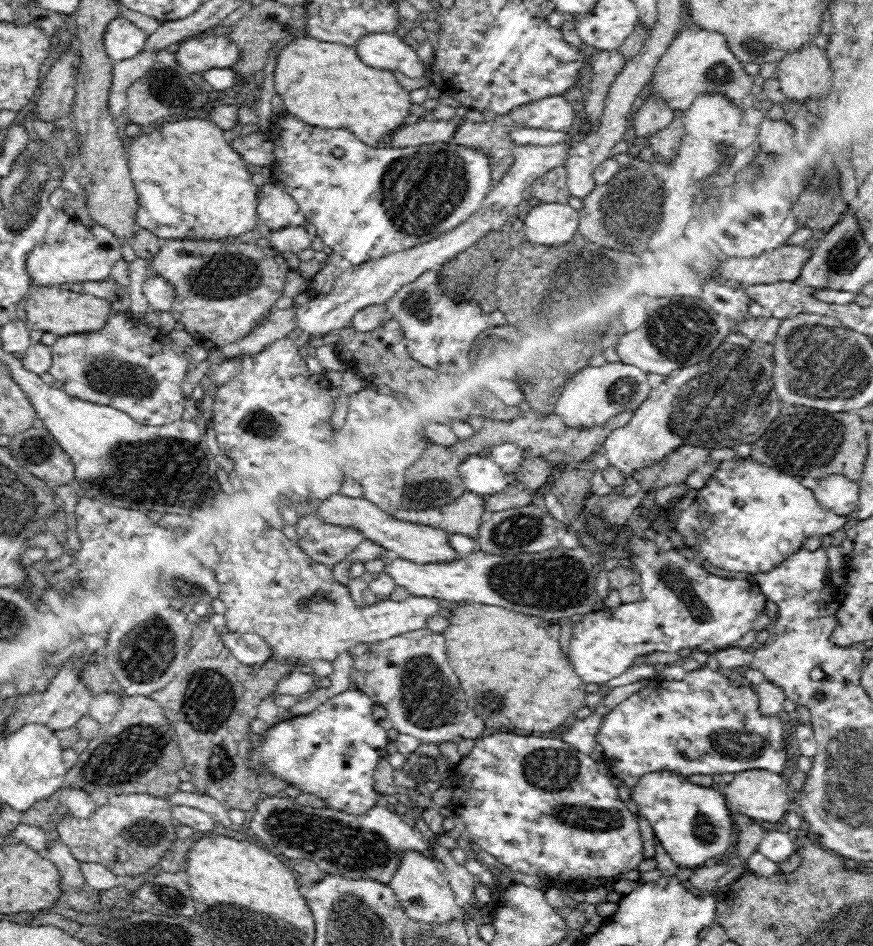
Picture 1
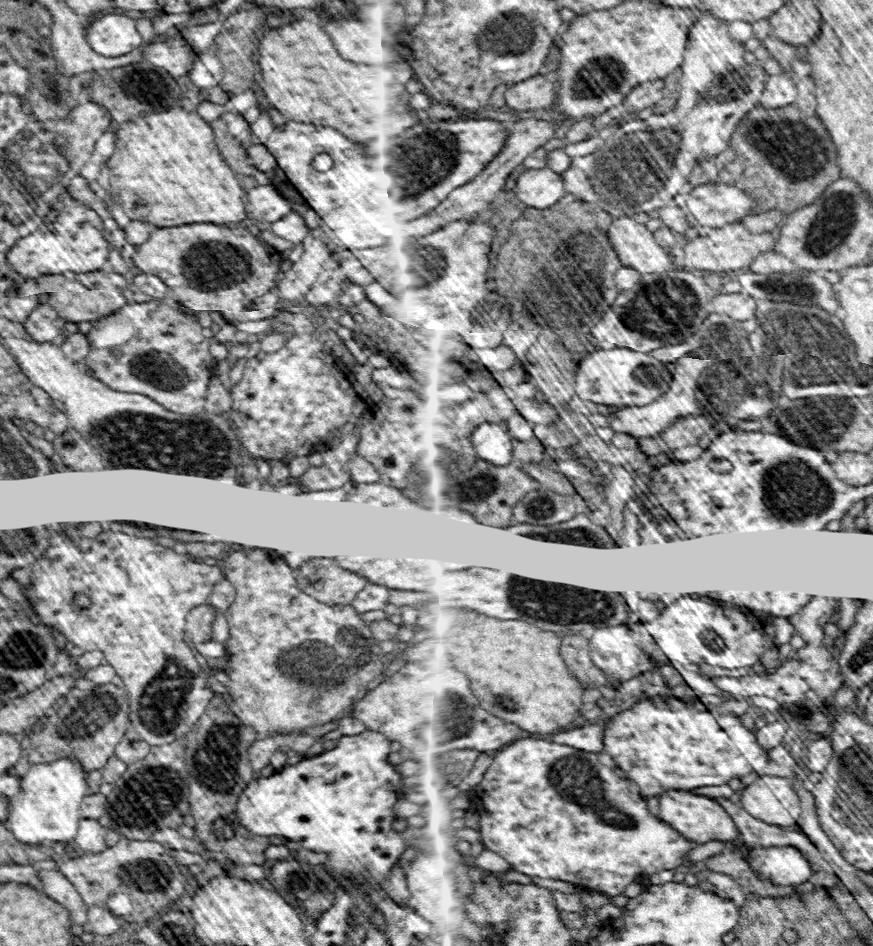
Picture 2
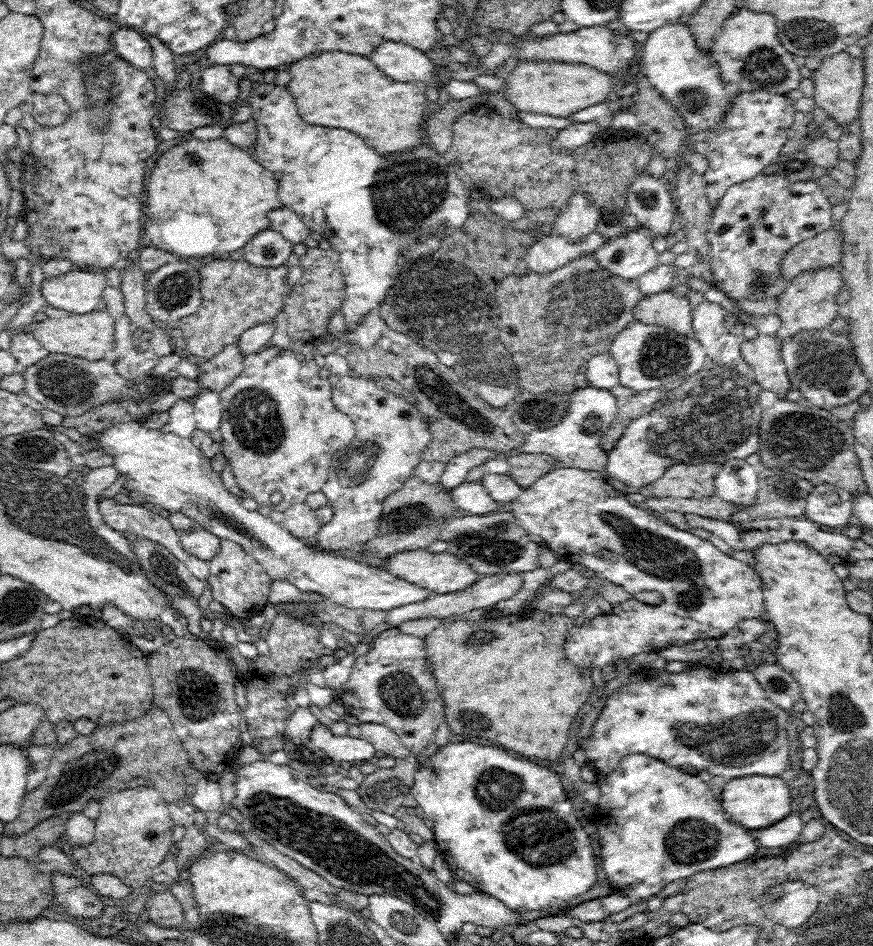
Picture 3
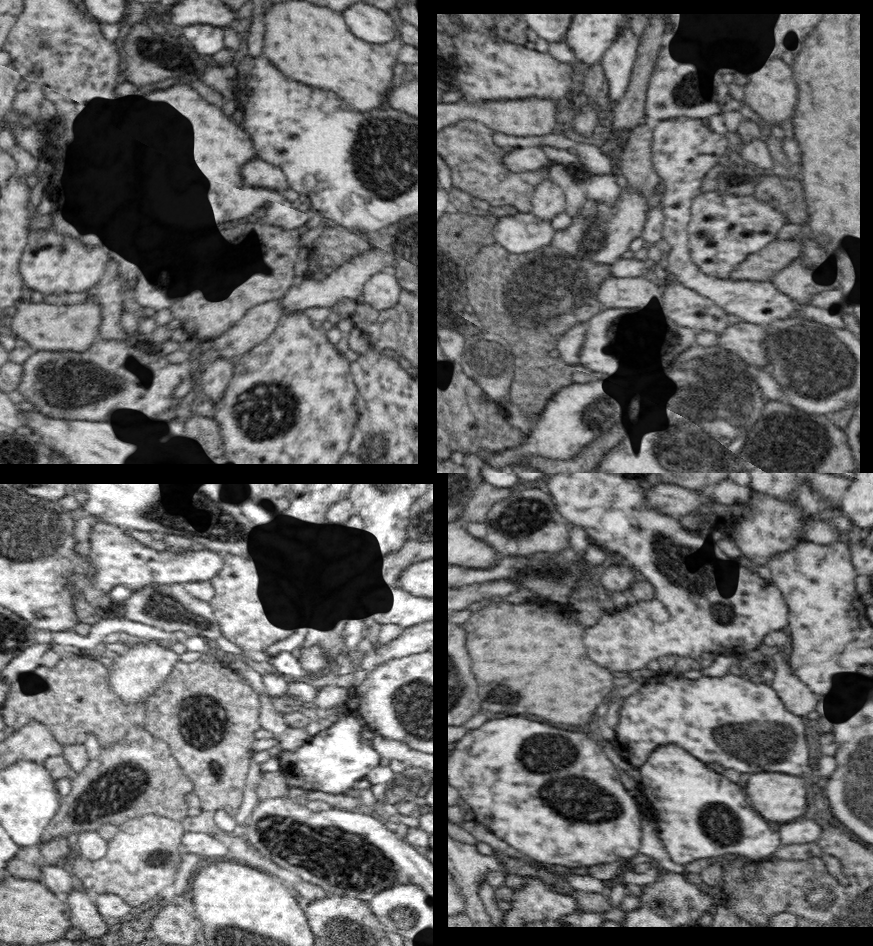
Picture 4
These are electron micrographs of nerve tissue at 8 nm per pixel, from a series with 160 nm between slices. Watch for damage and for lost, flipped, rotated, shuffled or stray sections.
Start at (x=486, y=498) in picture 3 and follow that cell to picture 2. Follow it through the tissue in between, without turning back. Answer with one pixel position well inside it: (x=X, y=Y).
(x=492, y=444)

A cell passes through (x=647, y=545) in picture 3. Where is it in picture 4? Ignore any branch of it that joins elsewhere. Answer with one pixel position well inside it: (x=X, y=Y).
(x=704, y=603)

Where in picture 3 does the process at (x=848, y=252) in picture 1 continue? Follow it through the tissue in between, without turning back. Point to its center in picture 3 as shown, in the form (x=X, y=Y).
(x=808, y=303)

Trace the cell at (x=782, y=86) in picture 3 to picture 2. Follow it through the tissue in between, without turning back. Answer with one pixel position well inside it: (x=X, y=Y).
(x=602, y=55)

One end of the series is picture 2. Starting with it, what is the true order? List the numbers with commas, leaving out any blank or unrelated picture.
2, 1, 4, 3

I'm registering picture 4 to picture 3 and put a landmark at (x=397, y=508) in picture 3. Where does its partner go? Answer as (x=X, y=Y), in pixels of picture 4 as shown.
(x=423, y=517)

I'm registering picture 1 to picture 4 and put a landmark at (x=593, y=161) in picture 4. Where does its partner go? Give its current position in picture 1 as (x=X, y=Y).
(x=621, y=148)

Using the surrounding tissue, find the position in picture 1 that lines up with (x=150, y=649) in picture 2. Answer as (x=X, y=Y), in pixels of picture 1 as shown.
(x=141, y=606)

